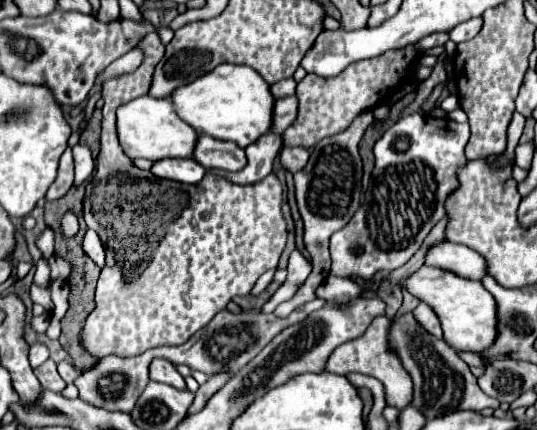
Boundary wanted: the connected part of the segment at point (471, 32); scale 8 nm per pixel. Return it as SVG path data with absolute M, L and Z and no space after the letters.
M472 18L472 20L466 20L466 22L458 24L456 28L452 28L448 32L448 36L450 36L450 40L454 40L458 44L458 42L466 42L466 40L474 38L480 32L480 28L482 28L482 20L480 18Z

